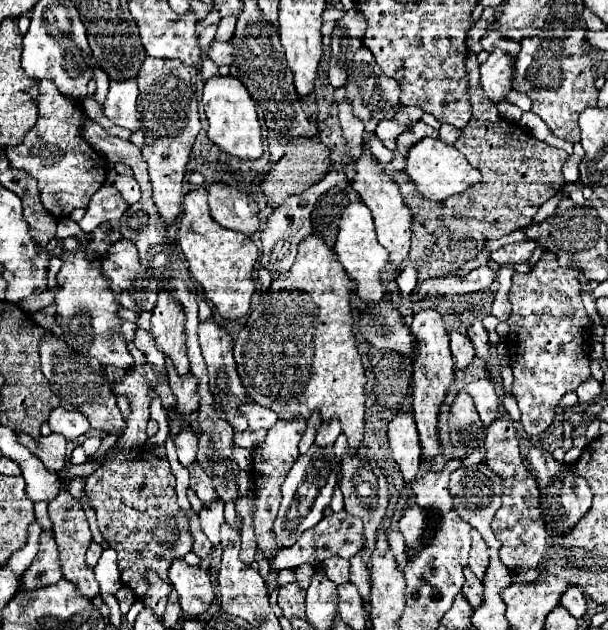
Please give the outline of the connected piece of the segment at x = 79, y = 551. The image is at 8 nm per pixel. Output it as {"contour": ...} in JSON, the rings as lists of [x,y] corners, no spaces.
{"contour":[[[65,480],[61,482],[57,498],[53,498],[49,502],[49,518],[53,522],[53,532],[55,532],[55,540],[57,540],[57,548],[59,548],[59,556],[61,556],[63,576],[67,580],[71,580],[83,594],[93,598],[99,592],[99,584],[95,580],[93,568],[87,566],[87,562],[85,562],[85,552],[87,552],[89,542],[91,542],[91,530],[89,530],[89,524],[85,520],[85,512],[81,508],[81,502],[67,492]]]}

